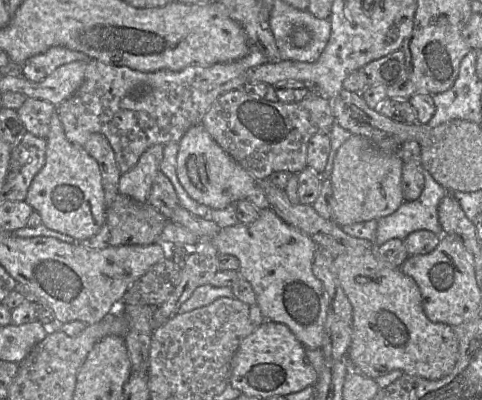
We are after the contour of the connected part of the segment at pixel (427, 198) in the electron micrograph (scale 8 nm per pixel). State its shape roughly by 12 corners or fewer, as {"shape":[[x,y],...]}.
{"shape":[[424,168],[415,201],[377,220],[374,247],[419,230],[443,235],[438,207],[448,191]]}

